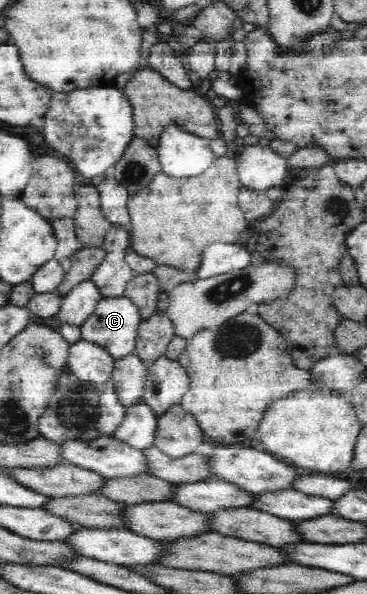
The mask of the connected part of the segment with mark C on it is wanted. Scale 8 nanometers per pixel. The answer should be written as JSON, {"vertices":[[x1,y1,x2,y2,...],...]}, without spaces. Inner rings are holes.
{"vertices":[[118,295,117,298,102,297,97,306,94,307,93,314,83,322,80,327,82,338,87,342,95,342,103,346,114,360,119,360,127,354,132,354,136,347,138,328,141,324,140,310,133,304,131,298]]}

